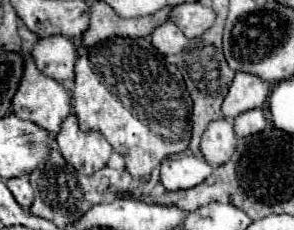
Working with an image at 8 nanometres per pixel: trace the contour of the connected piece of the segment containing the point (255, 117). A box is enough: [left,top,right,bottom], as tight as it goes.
[233,108,267,138]

